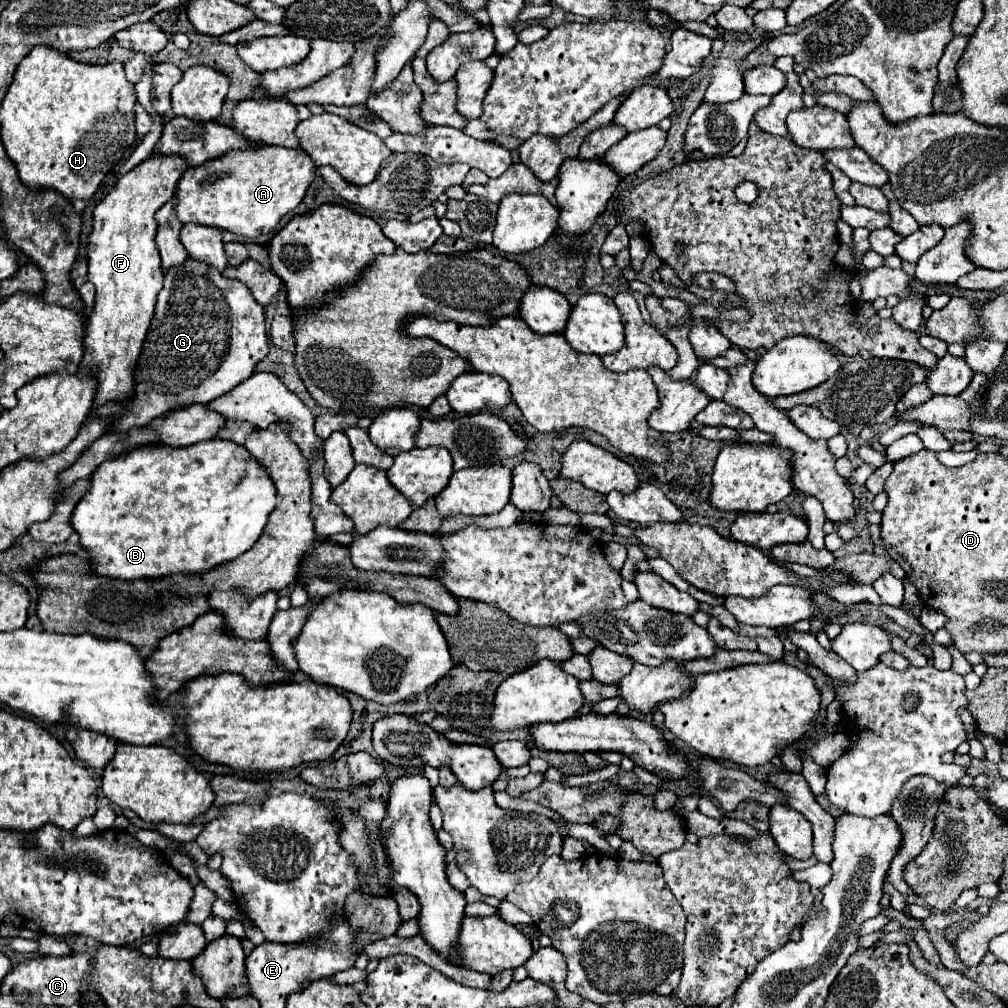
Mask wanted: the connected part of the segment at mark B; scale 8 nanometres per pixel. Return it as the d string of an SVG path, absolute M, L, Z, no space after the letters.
M220 438L184 448L150 444L106 460L92 472L90 488L72 510L70 526L80 536L82 548L90 554L96 576L154 580L178 572L202 574L236 560L260 538L274 504L274 484L244 446Z

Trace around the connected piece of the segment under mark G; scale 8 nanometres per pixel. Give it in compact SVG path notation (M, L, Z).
M188 258L182 268L164 270L164 288L158 294L154 318L150 322L142 352L134 370L134 394L126 404L108 402L96 410L98 416L112 418L108 432L128 432L130 428L142 428L150 420L164 416L172 410L190 404L206 404L214 398L230 392L240 382L254 374L256 364L268 354L268 336L262 316L262 306L254 300L250 290L236 278L226 278L214 266Z

